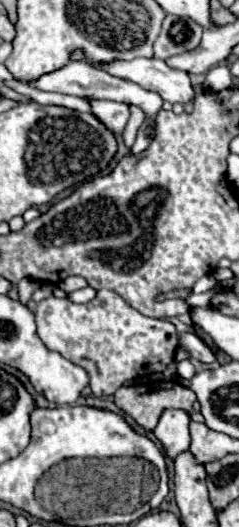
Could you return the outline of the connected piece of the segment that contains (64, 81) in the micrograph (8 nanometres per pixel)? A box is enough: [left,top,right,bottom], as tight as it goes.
[27,61,163,121]

